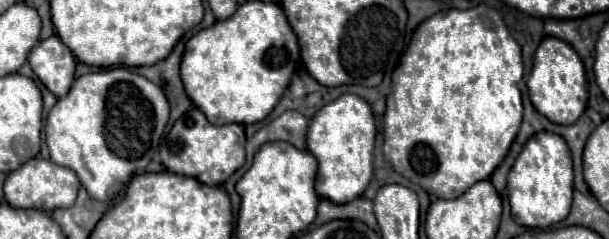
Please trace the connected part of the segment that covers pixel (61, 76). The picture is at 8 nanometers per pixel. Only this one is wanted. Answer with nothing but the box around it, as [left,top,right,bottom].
[28,36,76,96]

